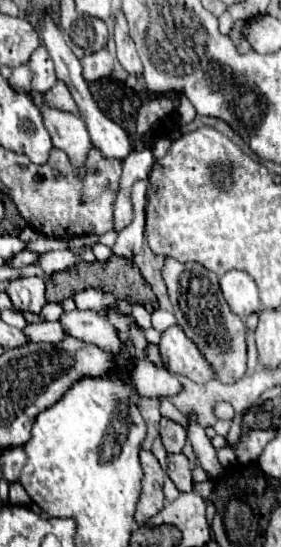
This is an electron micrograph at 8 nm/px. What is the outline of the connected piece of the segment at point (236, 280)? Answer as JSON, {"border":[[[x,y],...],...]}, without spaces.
{"border":[[[244,271],[224,273],[220,277],[220,289],[222,289],[226,303],[230,305],[230,309],[236,315],[246,317],[246,315],[252,315],[258,311],[258,307],[260,307],[258,287],[248,273],[244,273]]]}

